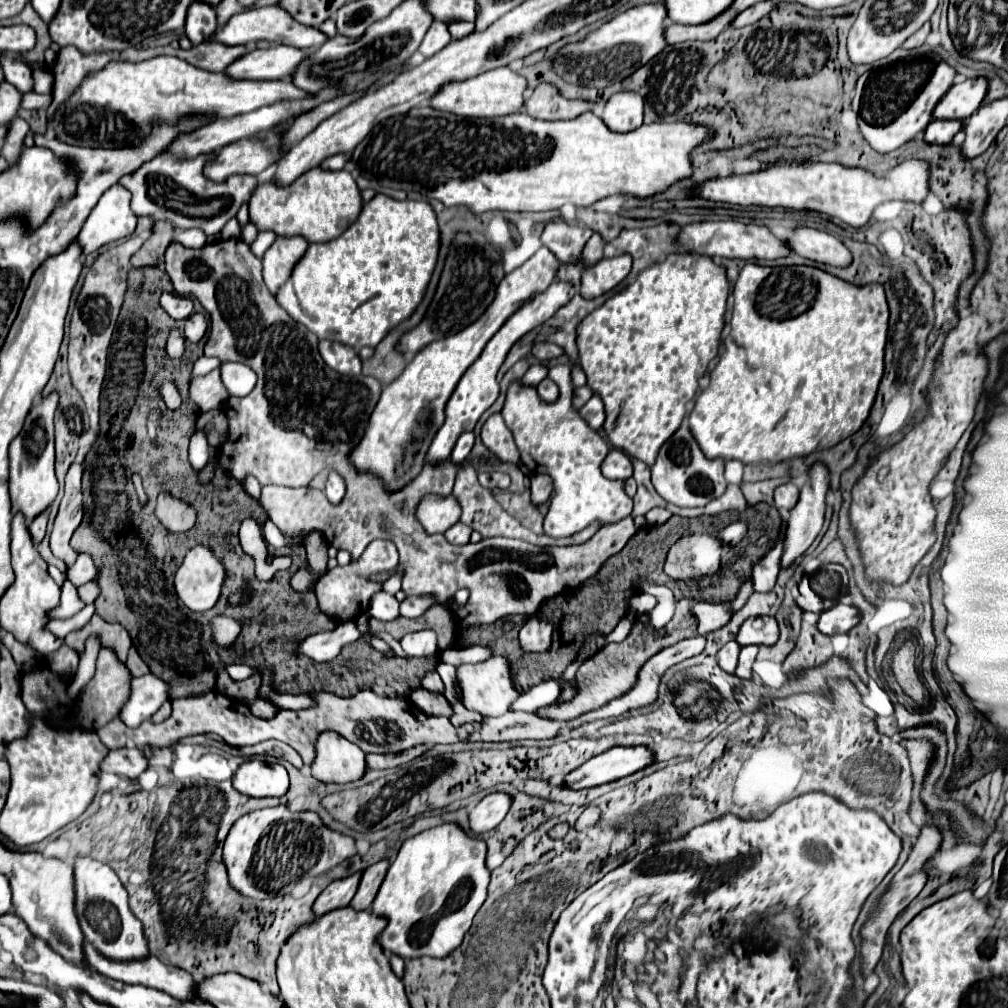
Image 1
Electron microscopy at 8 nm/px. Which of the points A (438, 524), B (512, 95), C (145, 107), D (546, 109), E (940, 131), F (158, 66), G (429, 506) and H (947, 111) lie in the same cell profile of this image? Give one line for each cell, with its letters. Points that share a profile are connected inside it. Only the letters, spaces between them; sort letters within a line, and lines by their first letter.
A G
B
C F
D
E
H

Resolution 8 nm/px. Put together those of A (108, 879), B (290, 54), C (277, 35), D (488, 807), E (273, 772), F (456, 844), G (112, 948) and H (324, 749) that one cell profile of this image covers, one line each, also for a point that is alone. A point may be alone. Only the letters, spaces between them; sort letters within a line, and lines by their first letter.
A G
B
C
D
E
F
H

